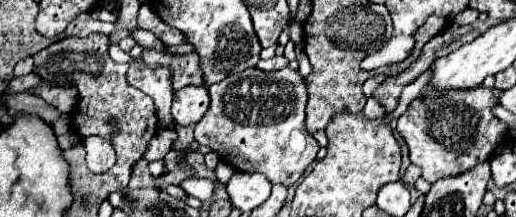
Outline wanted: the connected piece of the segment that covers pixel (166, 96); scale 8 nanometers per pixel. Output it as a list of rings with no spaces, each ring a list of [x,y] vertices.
[[[141,56],[131,58],[129,70],[127,70],[127,84],[143,90],[147,96],[153,98],[157,118],[163,124],[161,128],[171,128],[173,118],[169,112],[169,104],[173,100],[173,86],[171,86],[171,68],[169,66],[157,66],[151,68],[147,62],[143,62]]]

